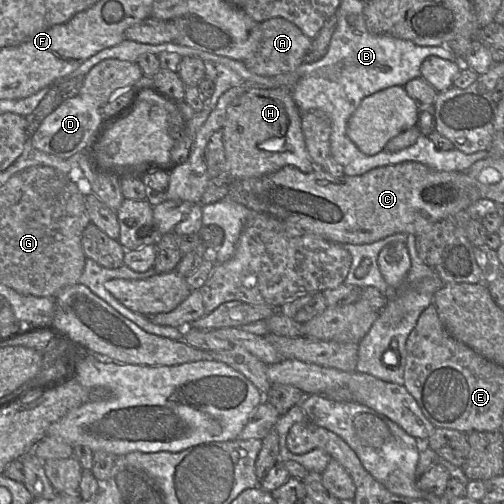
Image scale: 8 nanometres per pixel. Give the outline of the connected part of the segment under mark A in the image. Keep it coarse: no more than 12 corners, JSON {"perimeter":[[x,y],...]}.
{"perimeter":[[290,21],[259,23],[257,51],[244,60],[261,76],[295,70],[313,39]]}

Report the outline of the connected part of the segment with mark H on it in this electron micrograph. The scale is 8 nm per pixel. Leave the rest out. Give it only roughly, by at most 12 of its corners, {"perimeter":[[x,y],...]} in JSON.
{"perimeter":[[254,88],[227,109],[225,174],[202,205],[230,180],[284,166],[316,168],[288,89]]}

